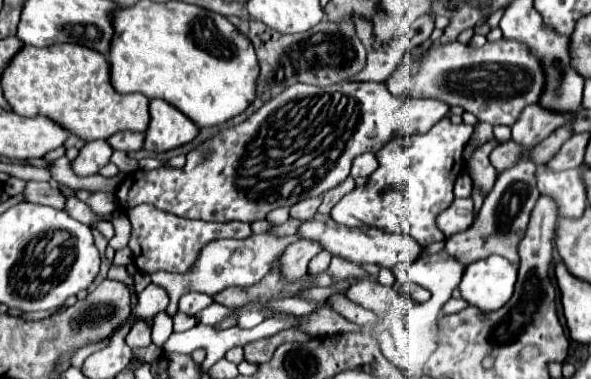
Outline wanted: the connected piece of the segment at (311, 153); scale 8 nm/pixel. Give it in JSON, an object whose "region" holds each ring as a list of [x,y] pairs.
{"region":[[[342,82],[334,86],[292,84],[268,100],[246,122],[222,130],[218,136],[192,150],[182,168],[130,172],[118,186],[116,196],[126,210],[132,210],[140,204],[152,204],[158,210],[184,218],[212,222],[264,220],[274,208],[292,206],[300,200],[322,196],[324,192],[340,186],[350,174],[352,158],[356,158],[356,154],[378,152],[396,136],[408,136],[416,132],[424,134],[448,112],[450,106],[438,98],[410,98],[406,94],[394,96],[388,92],[386,82]]]}

